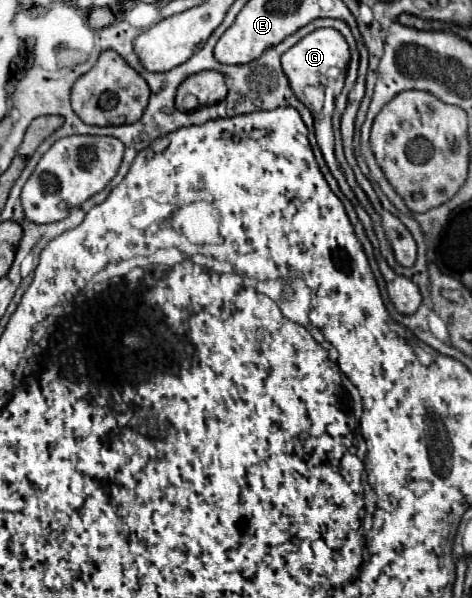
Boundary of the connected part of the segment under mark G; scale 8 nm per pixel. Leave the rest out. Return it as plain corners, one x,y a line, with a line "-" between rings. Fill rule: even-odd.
317,29
317,31
309,33
297,45
293,45
287,53
283,53
283,57
281,57
283,73
287,75
289,85
291,85
293,93
295,93
295,97
303,105
313,107
309,103
309,97
307,97
307,87
323,87
323,103
321,103
319,109
315,109
315,115
313,115
313,119
315,119
315,137
317,137
317,143
321,147
321,153
323,153
323,157
325,157
325,161
327,161
333,177
339,183
339,189
353,203
353,201
357,201
357,197
353,195
353,191
349,189
349,185
345,181
345,175
337,167
337,159
335,159
335,153
333,153
333,127
331,127
331,115
333,115
333,107
335,107
335,97
343,89
347,65
349,65
349,47
347,47
343,35
339,31
335,31
335,29
-
329,73
331,73
331,81
327,77

